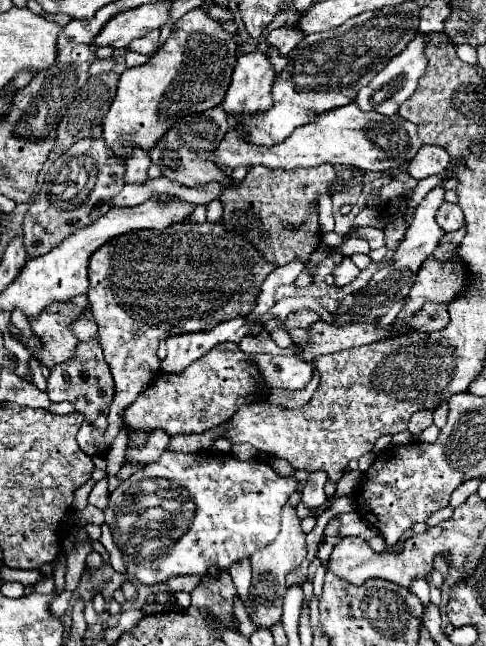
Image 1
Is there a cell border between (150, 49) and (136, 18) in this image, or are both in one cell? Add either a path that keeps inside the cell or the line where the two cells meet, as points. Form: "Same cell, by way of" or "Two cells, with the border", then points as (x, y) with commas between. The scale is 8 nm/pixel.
Two cells, with the border (128, 48), (128, 46), (135, 39), (145, 37), (145, 35), (151, 33), (152, 30), (159, 30)

